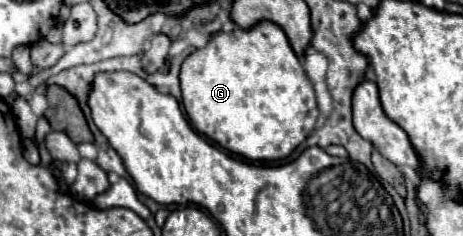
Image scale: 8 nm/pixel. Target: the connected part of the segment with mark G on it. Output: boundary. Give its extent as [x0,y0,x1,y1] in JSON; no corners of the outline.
[180,21,320,161]

